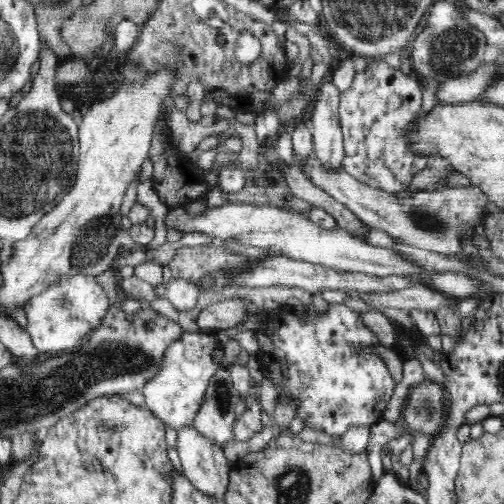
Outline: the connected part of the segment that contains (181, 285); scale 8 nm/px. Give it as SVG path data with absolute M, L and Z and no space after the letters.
M170 279L165 285L155 286L156 295L169 300L176 310L191 310L195 307L202 285L186 279Z

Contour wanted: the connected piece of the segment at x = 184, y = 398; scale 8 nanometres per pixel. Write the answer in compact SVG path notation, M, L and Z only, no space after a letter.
M191 333L167 348L167 360L162 370L141 388L146 406L151 408L170 429L191 427L200 405L203 403L211 376L224 364L224 352L212 338L212 334Z

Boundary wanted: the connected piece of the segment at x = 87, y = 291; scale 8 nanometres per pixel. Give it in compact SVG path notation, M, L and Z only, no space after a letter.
M94 275L68 276L30 300L25 329L32 339L32 346L41 354L72 351L102 324L110 307L110 300Z

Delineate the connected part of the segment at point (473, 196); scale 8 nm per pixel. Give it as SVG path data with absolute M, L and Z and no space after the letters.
M315 154L303 162L301 171L320 190L327 192L336 202L345 204L348 210L368 228L380 228L402 243L446 254L449 257L458 251L463 251L460 241L470 239L469 235L474 233L473 227L484 220L485 206L489 202L484 192L476 186L424 190L413 197L399 198L396 194L390 194L356 180L344 170L325 172L322 161Z

